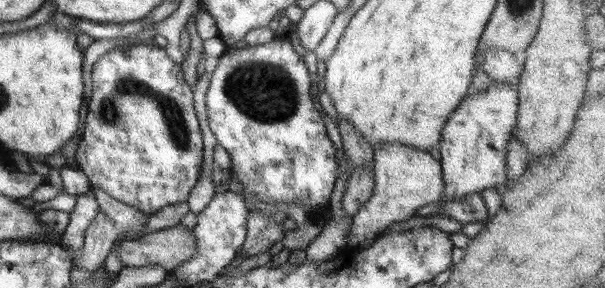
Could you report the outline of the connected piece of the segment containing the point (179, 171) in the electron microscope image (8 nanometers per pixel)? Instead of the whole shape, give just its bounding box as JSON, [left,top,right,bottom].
[76,44,204,215]

